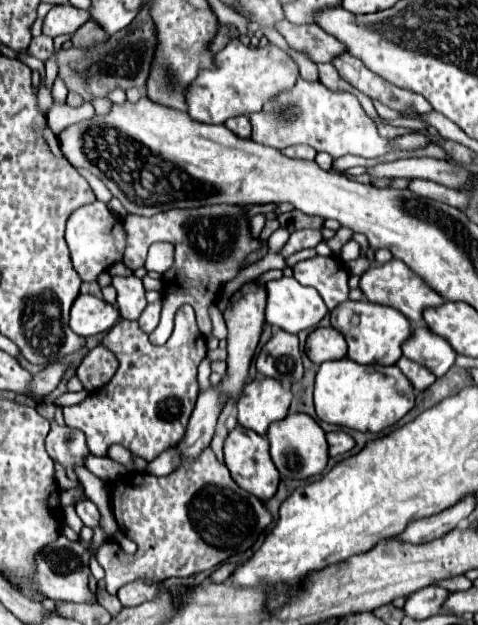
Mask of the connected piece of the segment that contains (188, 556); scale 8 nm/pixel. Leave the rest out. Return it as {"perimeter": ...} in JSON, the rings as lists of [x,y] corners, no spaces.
{"perimeter":[[[210,448],[196,462],[180,466],[170,476],[156,478],[146,472],[124,476],[124,484],[112,486],[112,508],[120,530],[138,544],[138,550],[126,560],[126,556],[120,556],[118,544],[98,548],[96,560],[106,570],[106,590],[110,594],[116,594],[120,586],[138,578],[188,578],[210,570],[218,562],[246,552],[256,542],[254,538],[272,522],[264,502],[254,500],[250,492],[234,484],[228,468],[216,460]]]}

